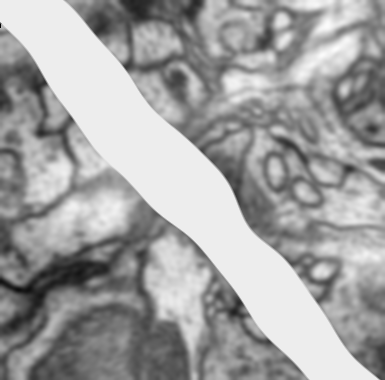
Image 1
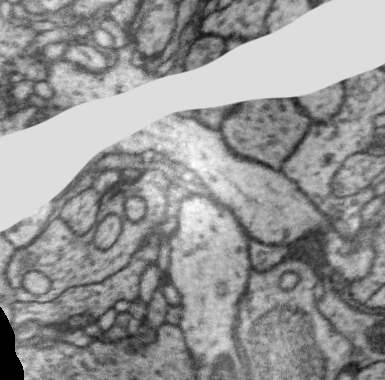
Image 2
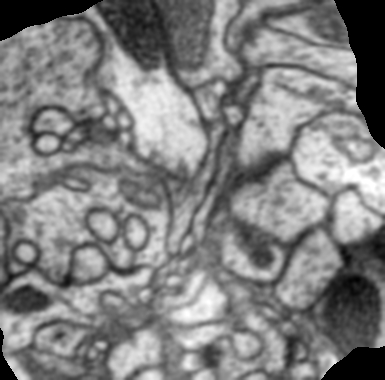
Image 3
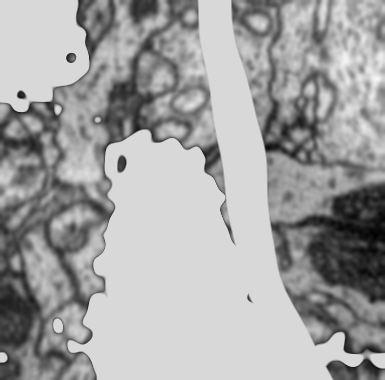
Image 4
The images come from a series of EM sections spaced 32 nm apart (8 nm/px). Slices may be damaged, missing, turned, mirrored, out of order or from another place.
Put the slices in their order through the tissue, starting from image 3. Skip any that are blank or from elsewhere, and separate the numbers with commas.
3, 1, 4, 2

